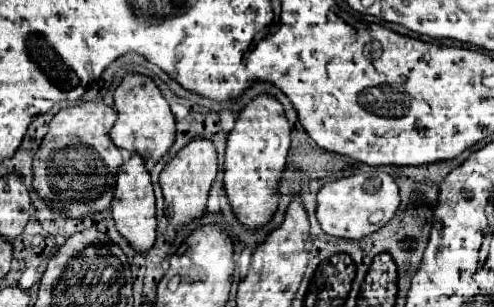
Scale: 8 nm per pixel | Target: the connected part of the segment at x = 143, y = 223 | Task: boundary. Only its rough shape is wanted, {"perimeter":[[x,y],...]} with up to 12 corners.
{"perimeter":[[133,153],[117,173],[111,215],[135,251],[155,243],[155,195]]}

